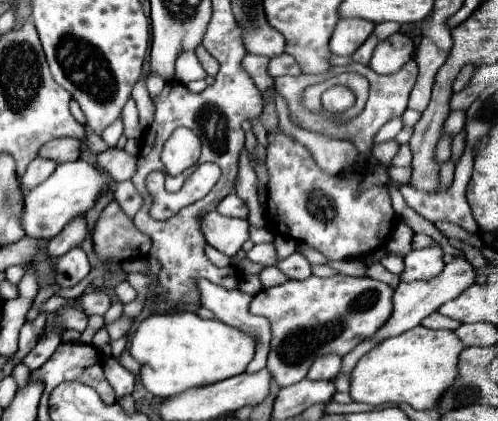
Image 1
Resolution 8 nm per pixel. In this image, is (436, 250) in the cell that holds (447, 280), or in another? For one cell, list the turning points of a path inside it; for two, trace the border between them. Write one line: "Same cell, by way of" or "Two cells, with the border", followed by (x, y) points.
Two cells, with the border (401, 281), (412, 282), (417, 280), (432, 279), (432, 277), (436, 277), (436, 275), (439, 275), (442, 272), (442, 269), (445, 267), (445, 264)

